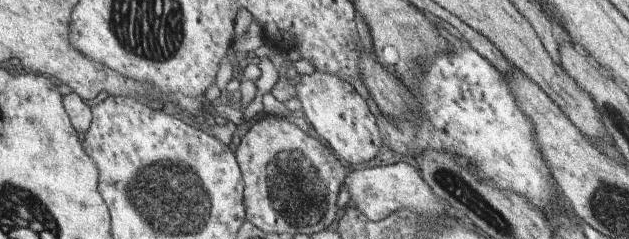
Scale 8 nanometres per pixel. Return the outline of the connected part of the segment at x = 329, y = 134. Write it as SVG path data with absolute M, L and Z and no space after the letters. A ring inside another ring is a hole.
M325 72L310 76L299 75L301 80L295 85L297 96L302 103L301 115L311 122L318 135L329 143L333 151L347 163L367 163L371 161L383 146L382 133L378 121L371 114L365 99L340 77Z

